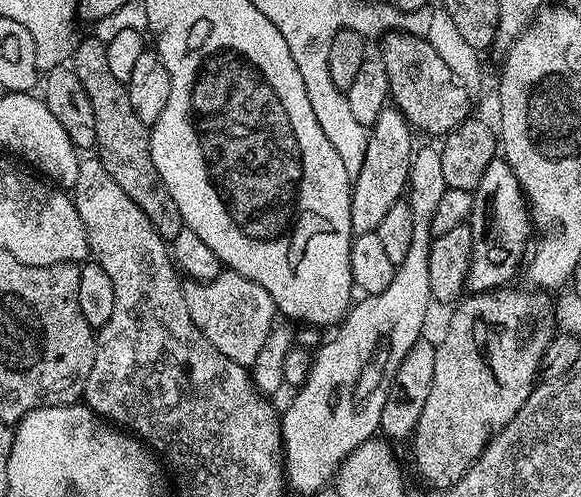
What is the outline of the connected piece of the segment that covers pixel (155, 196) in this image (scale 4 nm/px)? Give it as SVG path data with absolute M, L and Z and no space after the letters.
M95 37L79 38L73 50L72 66L76 77L80 77L80 85L84 85L84 93L88 93L88 101L92 101L92 117L96 117L96 158L102 162L104 169L108 169L112 181L116 181L116 185L120 185L120 189L124 189L124 193L140 205L156 233L160 233L162 239L172 241L184 226L180 209L176 209L176 201L172 201L160 173L156 173L156 165L152 165L150 127L136 117L129 86L116 81L112 74L105 42Z

